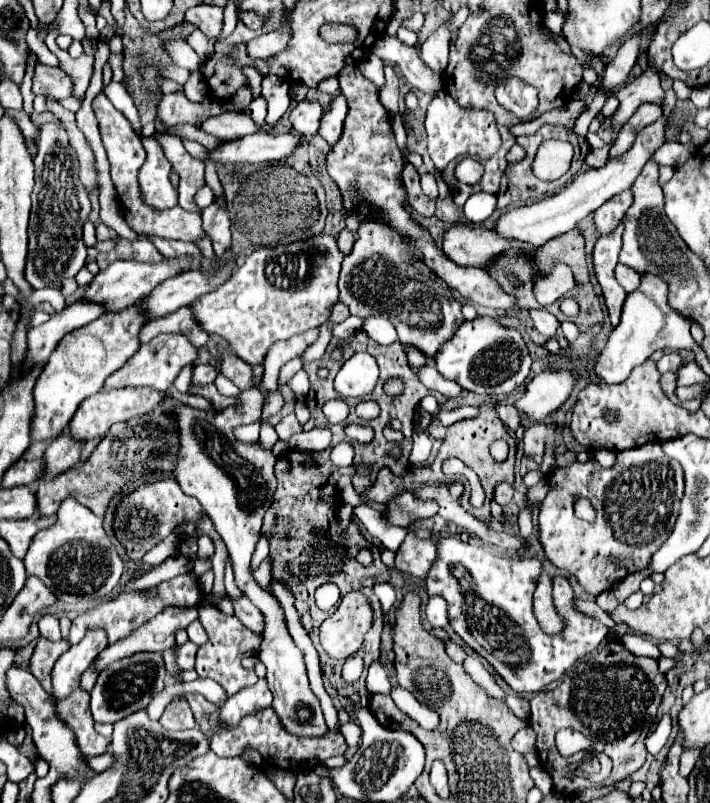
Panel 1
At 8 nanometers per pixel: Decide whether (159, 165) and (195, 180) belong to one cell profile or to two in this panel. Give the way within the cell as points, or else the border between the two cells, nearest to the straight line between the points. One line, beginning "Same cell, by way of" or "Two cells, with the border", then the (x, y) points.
Two cells, with the border (154, 136), (160, 142), (160, 145), (164, 149), (166, 157), (172, 163), (172, 170)

